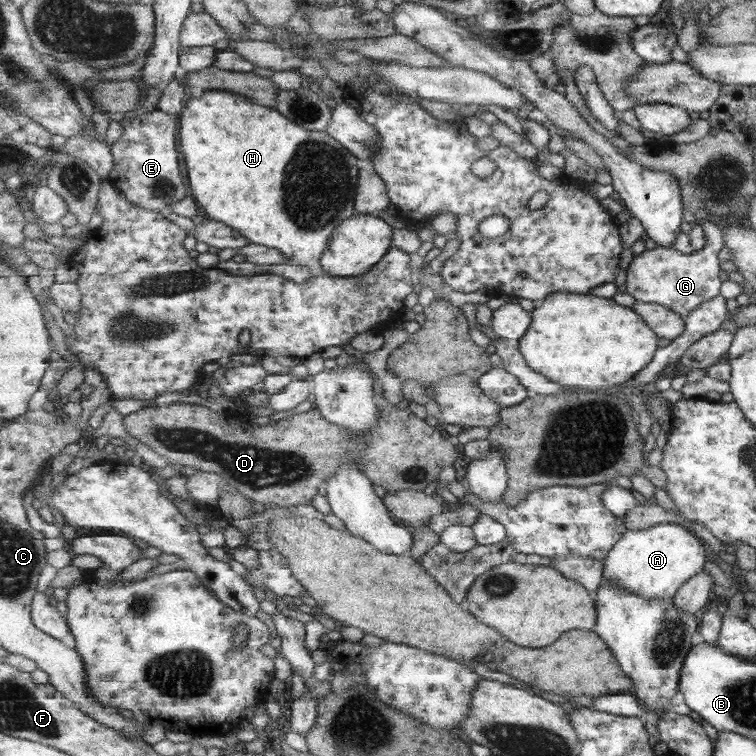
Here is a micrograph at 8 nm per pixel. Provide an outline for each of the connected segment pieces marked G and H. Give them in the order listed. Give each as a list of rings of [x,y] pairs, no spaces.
[[[709,205],[699,207],[692,218],[704,226],[709,244],[703,250],[694,250],[690,254],[683,254],[671,247],[657,246],[654,249],[645,249],[642,253],[633,256],[627,268],[624,283],[626,293],[636,301],[661,304],[681,314],[683,318],[697,309],[706,300],[721,294],[721,266],[719,262],[721,250],[725,249],[725,236],[719,223],[711,216]]]
[[[210,90],[199,98],[190,97],[179,114],[179,124],[179,149],[183,157],[183,168],[187,162],[187,174],[189,174],[187,177],[191,183],[192,195],[203,209],[205,216],[227,223],[227,226],[235,227],[235,230],[243,233],[249,242],[279,249],[285,257],[291,258],[292,262],[296,262],[296,264],[302,265],[314,260],[319,261],[323,253],[326,252],[327,245],[330,244],[331,237],[334,236],[335,229],[339,224],[357,214],[355,199],[358,193],[358,176],[362,163],[357,156],[354,156],[347,147],[335,140],[329,133],[307,130],[306,127],[299,126],[299,123],[287,118],[287,115],[277,110],[276,107],[254,103],[250,98],[226,90]]]

